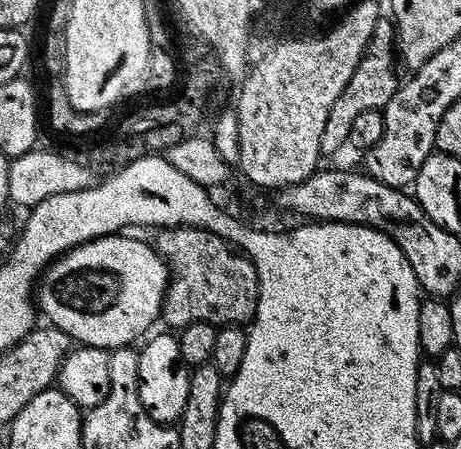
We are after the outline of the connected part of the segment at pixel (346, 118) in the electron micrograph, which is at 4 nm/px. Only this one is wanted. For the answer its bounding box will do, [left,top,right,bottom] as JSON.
[320,17,401,156]

